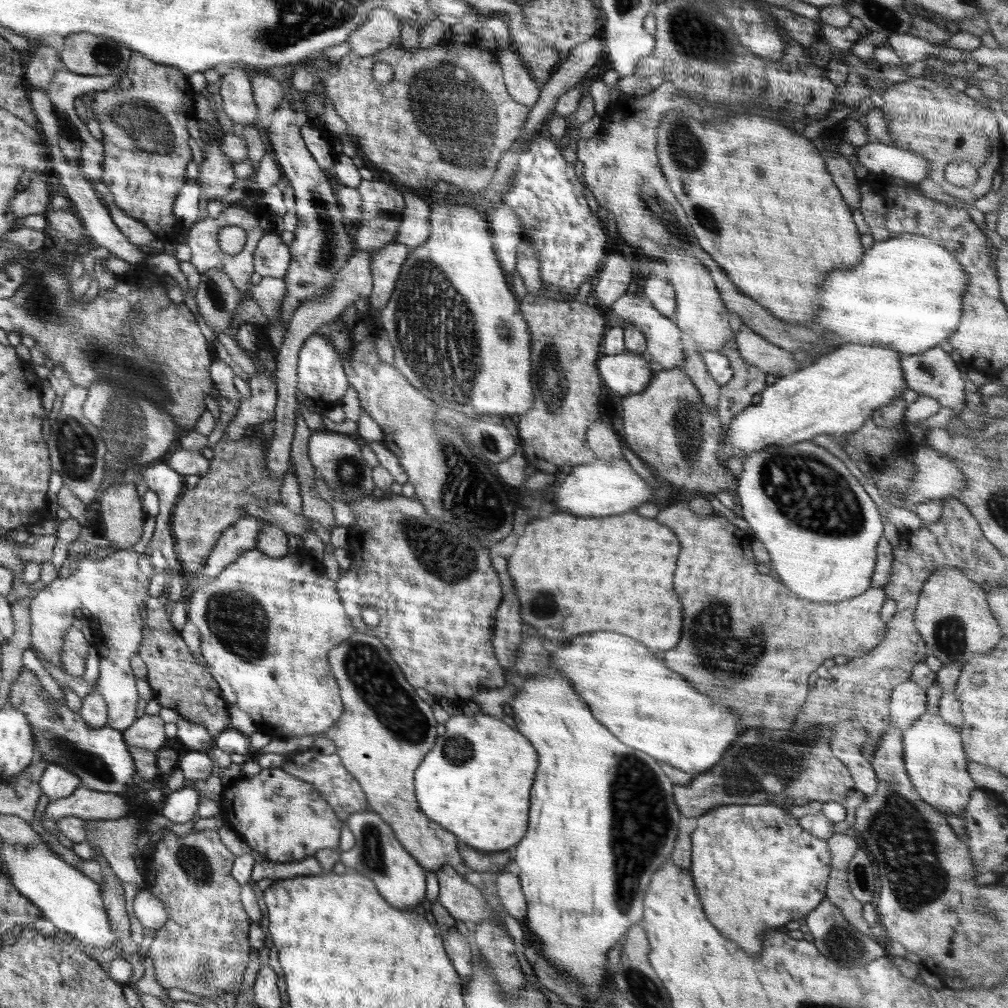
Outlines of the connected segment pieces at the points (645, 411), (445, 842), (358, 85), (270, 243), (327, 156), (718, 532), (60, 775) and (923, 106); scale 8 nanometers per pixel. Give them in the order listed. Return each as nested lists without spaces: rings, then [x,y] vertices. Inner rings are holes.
[[[682,367],[662,370],[653,374],[650,384],[640,393],[627,395],[622,399],[622,424],[624,425],[624,435],[621,440],[627,447],[639,456],[647,467],[659,473],[659,476],[666,480],[668,484],[686,488],[690,492],[710,492],[719,493],[730,491],[735,496],[735,503],[738,514],[742,518],[741,503],[737,495],[737,485],[734,481],[734,474],[725,466],[722,466],[717,459],[721,424],[719,413],[716,408],[708,408],[702,400],[698,389],[693,382],[686,377]]]
[[[354,634],[344,640],[338,648],[328,654],[332,674],[340,684],[340,696],[344,702],[344,714],[324,734],[336,746],[335,753],[341,758],[344,768],[354,776],[364,791],[370,810],[378,813],[394,831],[398,842],[406,852],[417,860],[425,872],[438,872],[445,864],[465,877],[468,870],[462,855],[458,852],[458,838],[438,823],[430,820],[418,806],[415,797],[414,773],[426,752],[434,746],[437,720],[433,716],[433,706],[420,700],[414,688],[402,676],[398,664],[390,658],[384,644],[368,634]]]
[[[451,39],[429,48],[408,52],[391,45],[373,55],[363,57],[348,53],[325,80],[320,93],[332,100],[334,110],[348,125],[348,134],[366,157],[380,170],[410,189],[432,192],[438,180],[456,184],[463,191],[482,191],[496,173],[498,163],[524,130],[531,108],[512,100],[503,79],[503,70],[495,51],[482,49],[477,43],[464,48],[451,46]],[[375,62],[389,62],[395,77],[388,84],[368,78]]]
[[[270,231],[264,234],[253,254],[255,274],[263,277],[282,279],[291,261],[288,246],[282,243],[278,234]]]
[[[312,123],[304,124],[300,128],[302,139],[304,140],[306,149],[310,151],[310,155],[316,163],[325,171],[331,171],[334,163],[338,159],[339,154],[332,144],[332,138],[337,136],[330,135],[321,124]]]
[[[688,502],[670,505],[661,510],[656,520],[664,526],[668,526],[680,540],[682,548],[680,548],[680,556],[678,556],[678,568],[674,574],[674,590],[678,592],[678,598],[682,600],[682,612],[684,612],[684,620],[682,620],[682,640],[664,654],[664,664],[682,674],[684,680],[690,680],[690,684],[694,684],[694,688],[698,688],[702,694],[710,696],[712,700],[722,700],[724,704],[728,704],[728,708],[732,712],[736,712],[738,716],[738,728],[756,728],[760,726],[761,729],[789,729],[795,718],[801,716],[802,704],[806,700],[808,694],[808,684],[806,678],[810,672],[814,672],[826,660],[826,658],[833,658],[836,654],[848,656],[850,659],[864,656],[867,652],[878,646],[886,635],[886,623],[880,617],[880,610],[886,600],[886,593],[883,588],[870,588],[860,596],[854,596],[852,599],[847,599],[838,603],[818,603],[808,602],[798,598],[796,594],[792,594],[782,582],[778,582],[772,576],[764,576],[756,572],[756,562],[754,562],[754,555],[752,554],[751,543],[754,539],[754,534],[750,531],[739,529],[734,524],[730,523],[725,517],[721,517],[718,513],[710,516],[698,516],[688,508]]]
[[[49,764],[39,778],[42,802],[54,802],[60,798],[66,798],[82,786],[81,779],[68,768],[62,768],[60,764]]]
[[[924,76],[896,83],[886,88],[882,96],[882,111],[893,144],[928,159],[932,165],[928,178],[946,194],[973,204],[991,191],[992,179],[1001,170],[1003,161],[997,151],[1002,145],[998,118],[989,108],[954,87],[943,87]],[[958,161],[968,162],[976,168],[978,180],[971,186],[956,186],[945,179],[946,166]]]

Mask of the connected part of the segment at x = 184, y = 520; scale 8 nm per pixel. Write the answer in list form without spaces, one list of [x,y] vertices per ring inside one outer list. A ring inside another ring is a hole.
[[[258,427],[248,428],[238,440],[228,440],[228,437],[222,436],[211,448],[214,457],[209,460],[208,470],[175,504],[170,527],[177,559],[182,562],[177,570],[187,582],[190,573],[200,571],[201,566],[206,564],[209,552],[217,545],[223,532],[246,516],[243,511],[245,504],[266,506],[281,502],[283,478],[274,477],[268,472],[267,442]]]

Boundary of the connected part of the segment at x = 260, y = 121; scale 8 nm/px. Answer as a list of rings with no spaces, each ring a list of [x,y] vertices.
[[[254,76],[252,78],[254,88],[254,102],[256,106],[256,123],[252,125],[256,129],[268,129],[272,113],[280,108],[285,94],[280,84],[270,76]]]

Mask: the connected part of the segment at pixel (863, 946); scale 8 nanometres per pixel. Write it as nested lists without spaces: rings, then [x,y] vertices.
[[[824,898],[812,912],[809,912],[805,920],[810,934],[814,937],[813,943],[818,952],[821,952],[822,956],[839,967],[847,969],[866,966],[866,964],[870,964],[870,961],[887,955],[883,940],[876,940],[860,932],[843,917],[842,911],[827,898]]]

